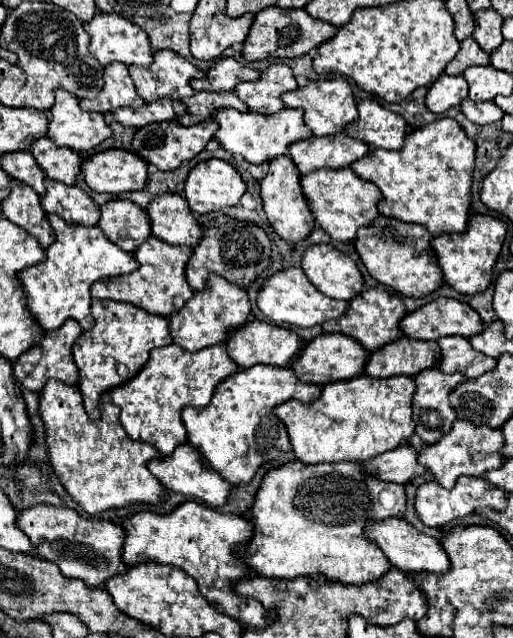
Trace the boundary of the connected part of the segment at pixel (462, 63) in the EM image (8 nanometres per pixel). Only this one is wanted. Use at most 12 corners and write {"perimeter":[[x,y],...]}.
{"perimeter":[[474,38],[460,42],[460,52],[446,74],[460,76],[468,66],[488,66],[490,54]]}

